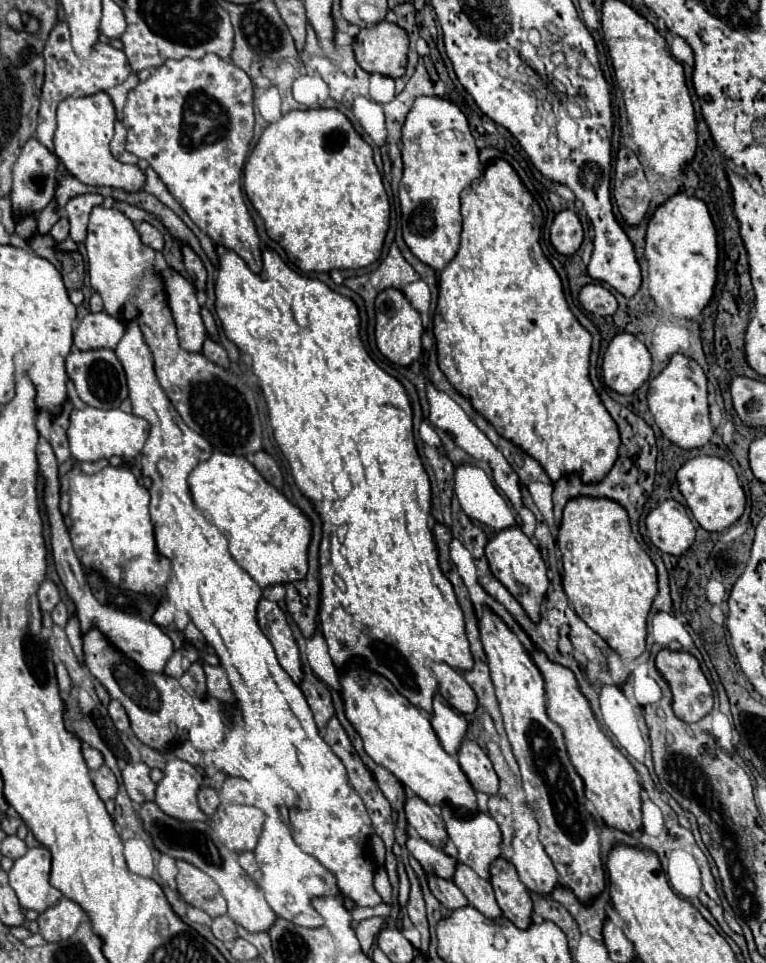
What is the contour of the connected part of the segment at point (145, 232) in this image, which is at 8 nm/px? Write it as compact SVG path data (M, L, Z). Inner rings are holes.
M140 223L138 225L138 233L140 233L140 239L142 239L144 245L148 245L148 247L152 247L156 251L164 249L164 237L162 237L162 233L154 225Z

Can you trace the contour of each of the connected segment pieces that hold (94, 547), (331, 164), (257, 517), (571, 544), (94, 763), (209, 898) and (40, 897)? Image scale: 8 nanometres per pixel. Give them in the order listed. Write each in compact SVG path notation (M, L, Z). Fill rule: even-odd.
M108 465L94 475L80 471L70 477L70 539L80 563L94 567L120 589L150 595L152 605L158 605L166 595L166 583L172 579L172 567L154 551L154 527L148 503L150 493L138 485L138 479L126 467Z
M338 109L290 111L280 121L270 123L246 161L244 189L264 219L268 235L284 247L288 259L304 273L360 269L374 263L382 253L390 215L382 175L374 163L372 147Z
M220 451L212 453L208 461L200 463L190 473L188 487L196 509L200 509L230 541L234 561L260 585L260 589L306 577L306 553L312 535L310 521L276 487L266 483L246 457L224 455Z
M570 499L558 531L564 555L564 591L576 615L596 631L624 663L646 649L646 617L658 593L656 567L632 537L628 513L610 499Z
M84 747L84 759L86 759L86 763L88 763L88 767L90 767L92 771L96 771L98 767L104 765L102 753L100 753L98 749L92 749L92 747Z
M176 861L176 865L178 865L176 885L178 885L178 891L184 897L184 901L190 903L192 907L206 911L210 917L224 915L226 901L218 889L218 885L214 883L214 879L186 861Z
M32 847L26 855L14 861L14 867L8 871L10 887L16 891L22 909L34 909L38 913L46 907L56 905L62 897L48 881L50 877L50 851L46 847Z

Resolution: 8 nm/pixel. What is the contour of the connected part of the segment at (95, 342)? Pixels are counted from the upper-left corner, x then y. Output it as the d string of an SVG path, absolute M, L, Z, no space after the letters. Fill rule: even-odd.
M106 311L88 313L74 331L74 345L80 351L102 349L102 347L114 349L122 339L124 331L126 331L124 325Z

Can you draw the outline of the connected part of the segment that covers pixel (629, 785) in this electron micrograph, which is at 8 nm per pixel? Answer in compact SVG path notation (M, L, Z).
M532 649L532 659L544 677L546 689L546 713L548 717L562 729L568 757L582 777L585 791L586 811L597 811L602 821L614 829L632 833L642 827L642 799L640 799L640 781L632 763L614 747L608 735L602 733L592 707L584 693L578 687L574 673L568 667L560 667L560 663L552 663L548 655L540 649Z

